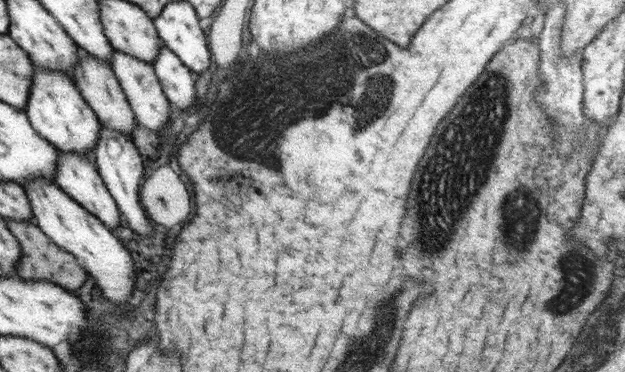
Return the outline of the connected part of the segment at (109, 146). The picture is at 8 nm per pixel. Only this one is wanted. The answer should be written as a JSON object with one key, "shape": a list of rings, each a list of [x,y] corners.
{"shape":[[[101,125],[92,161],[114,198],[121,216],[125,218],[128,226],[131,226],[130,229],[137,232],[139,236],[151,236],[153,222],[147,219],[147,212],[144,211],[140,201],[139,186],[143,182],[143,163],[135,143],[127,135]]]}

